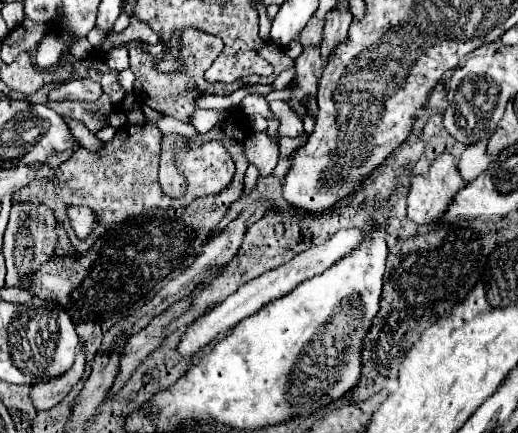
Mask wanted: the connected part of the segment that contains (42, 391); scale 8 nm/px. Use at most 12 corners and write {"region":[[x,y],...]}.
{"region":[[85,354],[53,382],[31,388],[33,406],[49,410],[79,382]]}

